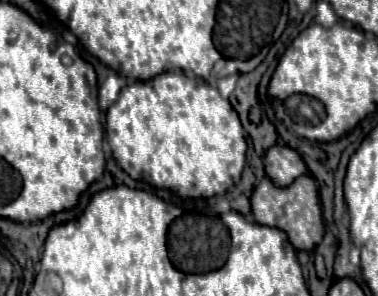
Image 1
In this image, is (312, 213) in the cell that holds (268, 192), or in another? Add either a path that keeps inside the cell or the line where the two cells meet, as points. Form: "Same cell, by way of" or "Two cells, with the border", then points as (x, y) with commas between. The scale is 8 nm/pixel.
Same cell, by way of (304, 195)

